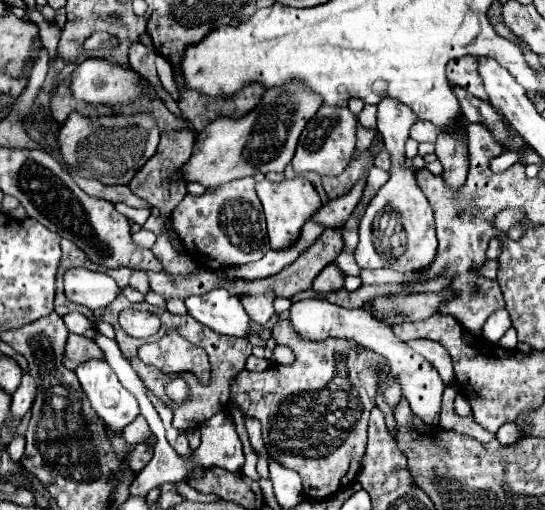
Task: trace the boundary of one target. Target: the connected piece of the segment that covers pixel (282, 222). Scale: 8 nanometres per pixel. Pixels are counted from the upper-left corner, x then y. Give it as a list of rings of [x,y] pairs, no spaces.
[[[293,178],[293,180],[281,180],[281,182],[263,180],[263,182],[257,182],[257,194],[265,210],[267,232],[269,232],[269,242],[273,250],[291,248],[299,240],[303,224],[321,208],[321,198],[315,186],[305,178]]]

